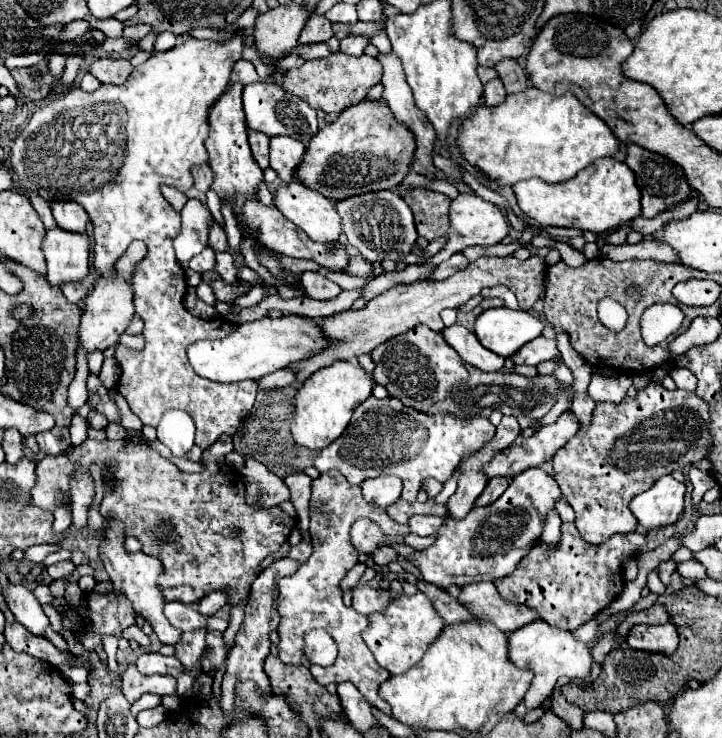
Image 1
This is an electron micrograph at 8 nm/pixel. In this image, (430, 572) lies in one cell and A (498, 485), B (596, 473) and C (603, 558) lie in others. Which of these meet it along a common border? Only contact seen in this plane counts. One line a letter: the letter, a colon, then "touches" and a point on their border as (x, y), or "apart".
A: touches (496, 499)
B: touches (558, 484)
C: touches (519, 562)

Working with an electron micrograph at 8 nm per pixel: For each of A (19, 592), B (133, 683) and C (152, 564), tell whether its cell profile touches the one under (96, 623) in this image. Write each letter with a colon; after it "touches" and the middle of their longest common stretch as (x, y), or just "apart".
A: apart
B: apart
C: touches (127, 599)

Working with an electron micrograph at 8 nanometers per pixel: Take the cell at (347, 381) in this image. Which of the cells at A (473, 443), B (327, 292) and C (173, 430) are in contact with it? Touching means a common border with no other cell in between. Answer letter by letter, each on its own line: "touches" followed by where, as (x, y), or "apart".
A: touches (347, 426)
B: apart
C: apart

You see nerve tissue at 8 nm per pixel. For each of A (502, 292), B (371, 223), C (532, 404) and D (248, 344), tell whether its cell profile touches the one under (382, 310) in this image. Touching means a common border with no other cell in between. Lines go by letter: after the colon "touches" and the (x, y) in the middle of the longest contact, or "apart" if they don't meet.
A: touches (505, 287)
B: apart
C: touches (404, 333)
D: touches (317, 352)

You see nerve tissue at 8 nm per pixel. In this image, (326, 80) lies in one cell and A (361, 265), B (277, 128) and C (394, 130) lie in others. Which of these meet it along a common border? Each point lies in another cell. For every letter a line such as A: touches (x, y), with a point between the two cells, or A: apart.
A: apart
B: touches (299, 97)
C: touches (351, 105)

